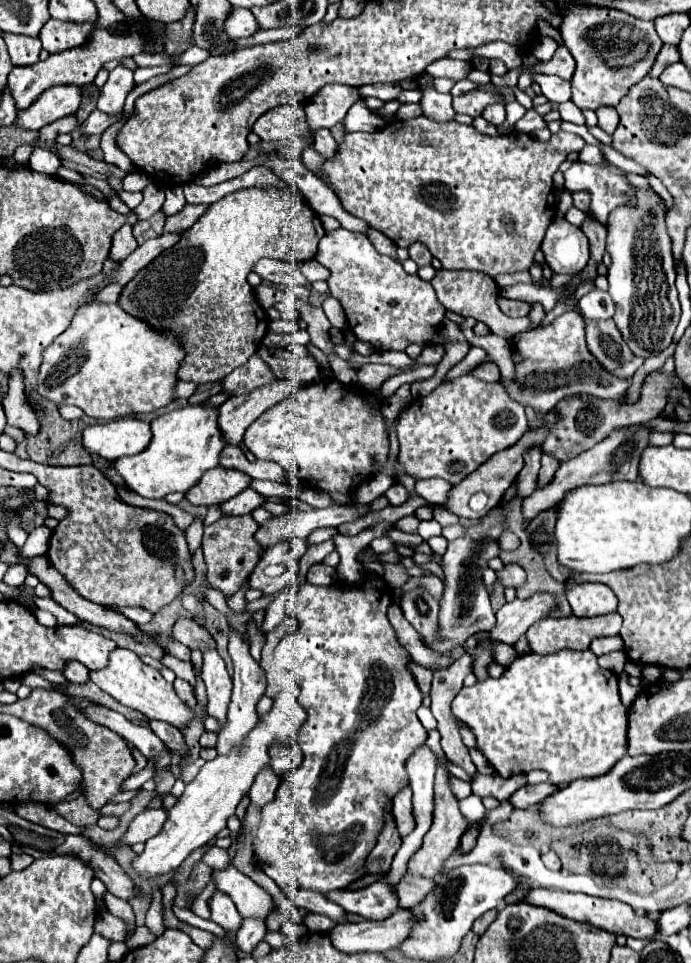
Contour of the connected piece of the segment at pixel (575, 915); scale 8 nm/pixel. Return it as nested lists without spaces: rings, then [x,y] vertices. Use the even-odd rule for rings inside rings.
[[[534,888],[524,902],[534,904],[534,906],[544,906],[550,908],[554,912],[558,912],[560,916],[572,918],[572,920],[580,920],[580,922],[588,922],[596,928],[602,928],[606,932],[612,934],[624,934],[624,936],[632,936],[632,938],[642,938],[642,940],[650,940],[658,934],[658,920],[650,918],[650,916],[638,916],[634,914],[634,910],[618,900],[606,900],[606,898],[594,898],[594,896],[586,896],[586,894],[570,894],[570,892],[558,892],[558,890],[546,890],[546,888]]]

